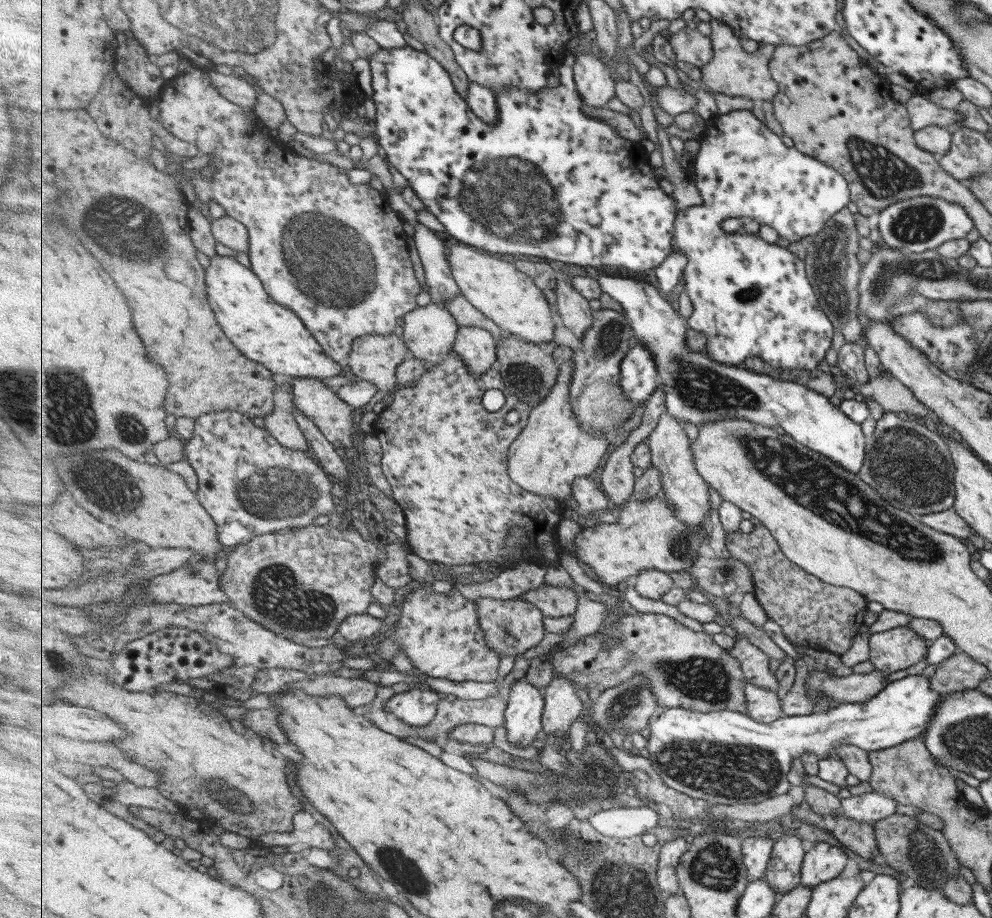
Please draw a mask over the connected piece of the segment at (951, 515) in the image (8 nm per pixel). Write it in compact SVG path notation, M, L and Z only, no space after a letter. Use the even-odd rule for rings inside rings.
M952 506L948 510L935 512L932 514L919 515L923 524L934 528L938 532L944 532L960 540L969 543L969 538L974 534L974 530L966 523L966 520L955 511Z

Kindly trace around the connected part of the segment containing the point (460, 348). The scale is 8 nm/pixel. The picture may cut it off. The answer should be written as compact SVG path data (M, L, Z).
M461 326L455 350L464 357L474 375L482 375L499 364L499 342L494 330Z

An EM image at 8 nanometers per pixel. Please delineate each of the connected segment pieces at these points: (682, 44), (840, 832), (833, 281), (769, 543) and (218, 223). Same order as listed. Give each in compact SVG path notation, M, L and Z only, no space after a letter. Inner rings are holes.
M686 27L669 37L669 42L677 61L694 64L701 70L712 63L715 58L715 45L711 36L702 34L700 30ZM684 32L684 38L676 42L676 36Z
M843 812L835 816L836 827L833 835L844 845L848 845L848 850L852 850L856 855L862 858L875 858L874 851L877 846L877 840L872 825L862 821L854 821Z
M848 207L842 208L831 216L824 224L824 228L813 235L812 244L808 244L809 251L806 253L806 274L808 274L808 280L814 288L814 292L818 297L818 304L837 332L844 334L846 342L857 343L865 340L863 327L859 324L859 278L862 278L861 269L862 264L858 262L858 252L861 250L859 245L859 234L856 230L856 220L854 220L854 214L848 210Z
M758 524L752 533L738 530L726 534L726 546L733 557L744 560L752 568L757 587L755 595L768 617L783 627L787 638L795 646L828 650L837 655L843 655L852 646L852 638L862 626L862 614L867 611L868 603L862 593L826 584L818 577L807 574L784 553L779 540L764 524ZM830 594L833 594L833 608L828 608ZM810 598L814 598L814 606L822 608L800 608L808 606Z
M226 215L213 220L213 231L218 242L238 252L250 252L250 230L246 224L238 219Z

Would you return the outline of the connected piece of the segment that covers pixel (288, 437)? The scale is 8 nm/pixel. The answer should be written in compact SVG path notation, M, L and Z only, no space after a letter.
M276 408L265 420L267 429L283 445L314 453L308 436L302 430L302 426L293 412Z

